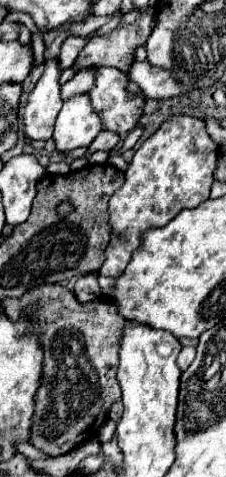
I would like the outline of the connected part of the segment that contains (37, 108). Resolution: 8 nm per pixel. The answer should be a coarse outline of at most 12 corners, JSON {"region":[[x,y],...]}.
{"region":[[45,62],[23,114],[29,140],[49,140],[63,106],[59,64]]}

